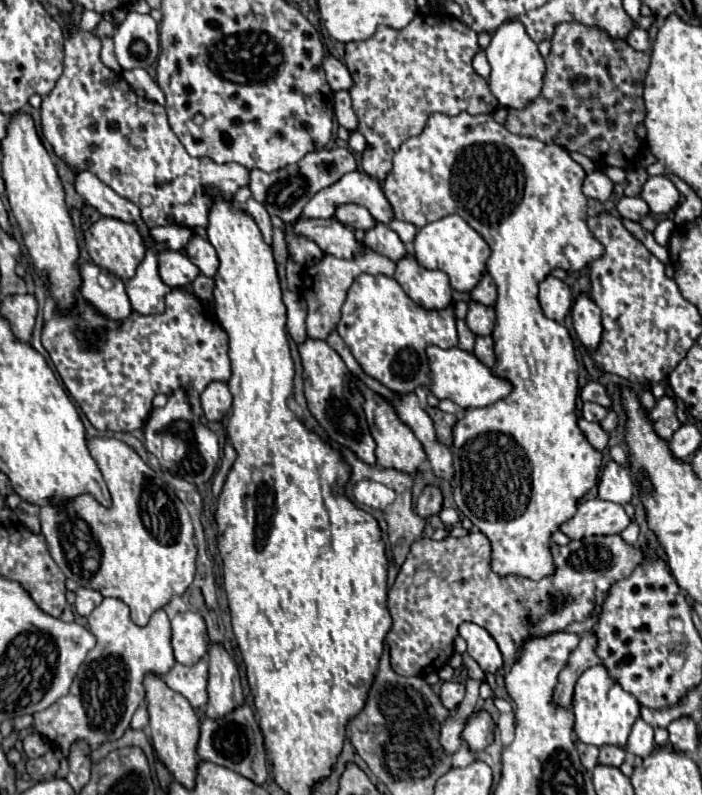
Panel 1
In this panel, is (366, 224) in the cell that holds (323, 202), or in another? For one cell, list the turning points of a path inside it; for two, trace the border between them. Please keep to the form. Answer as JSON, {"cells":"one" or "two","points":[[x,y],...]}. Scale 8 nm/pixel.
{"cells":"two","points":[[335,220],[338,207],[354,204],[367,207],[367,210],[374,216],[374,219],[377,219],[379,222]]}

